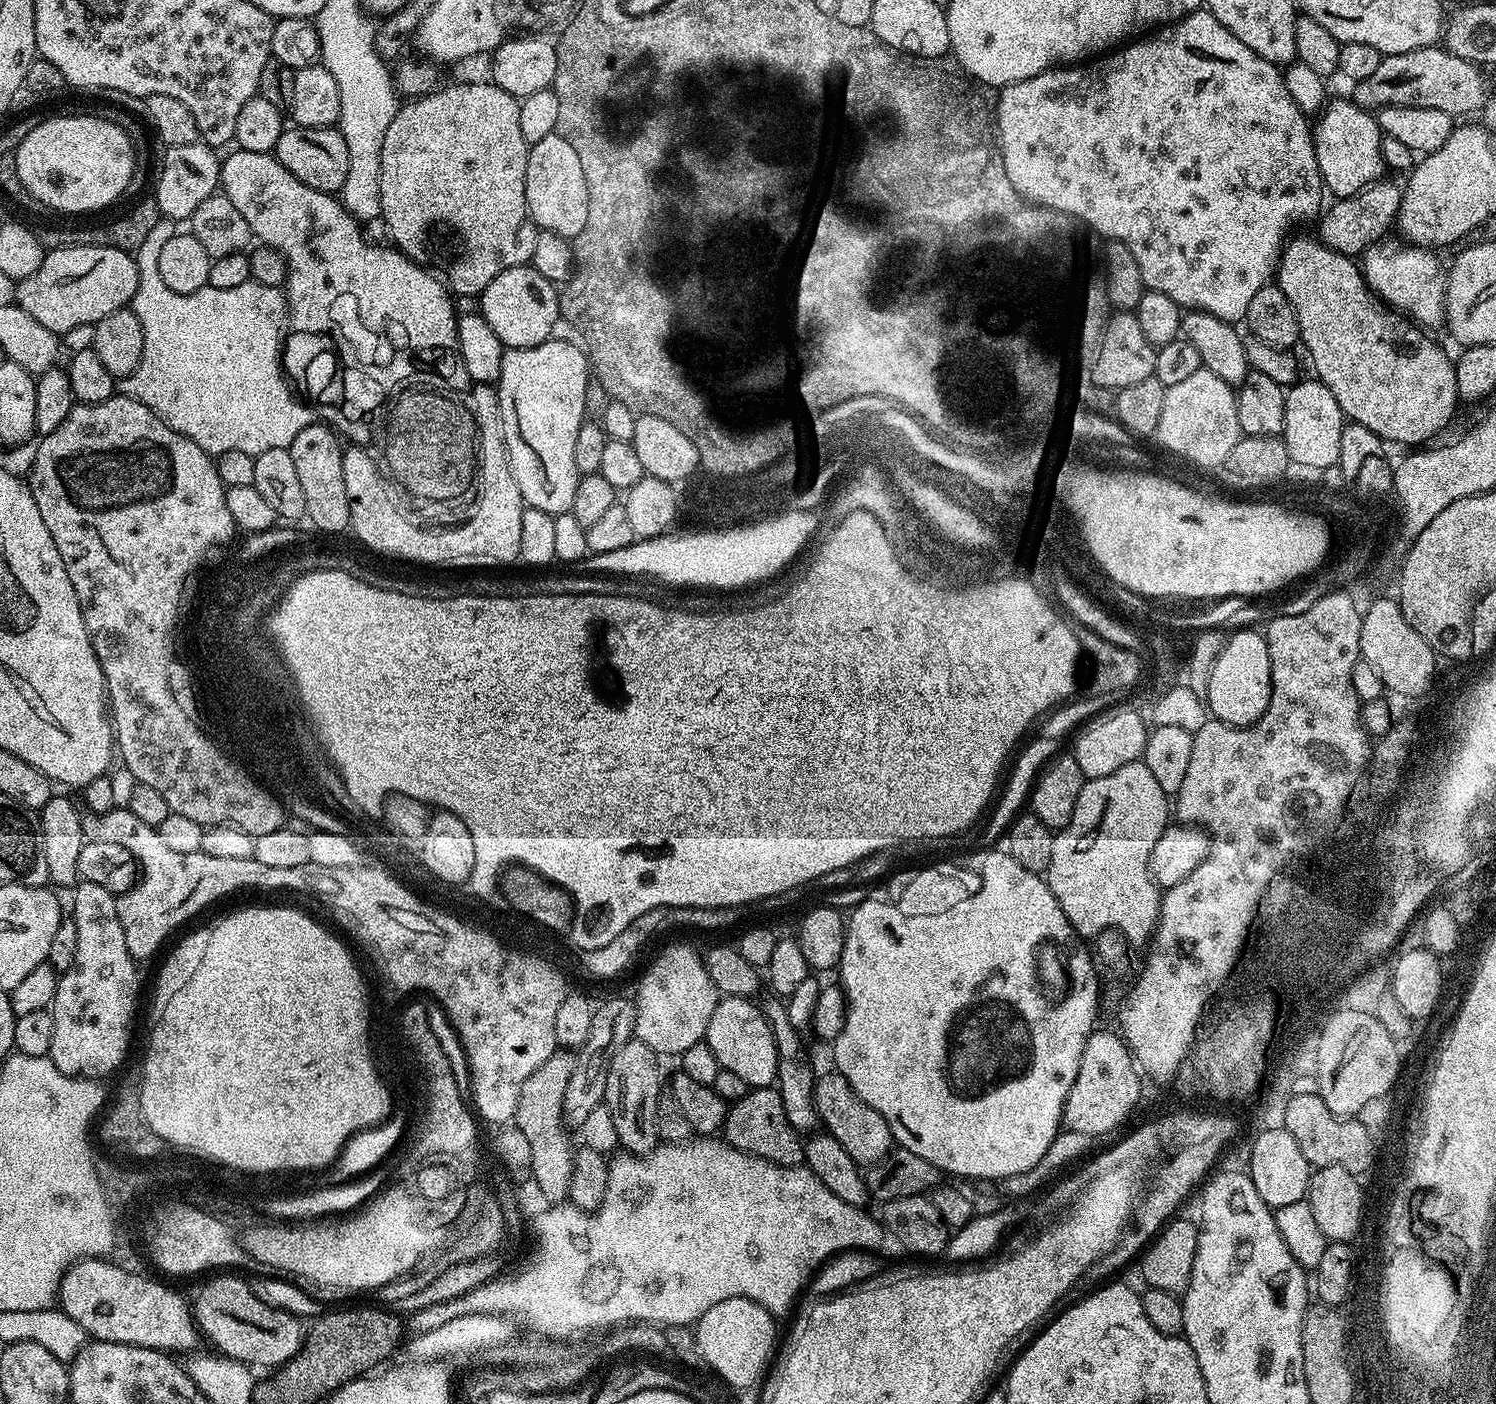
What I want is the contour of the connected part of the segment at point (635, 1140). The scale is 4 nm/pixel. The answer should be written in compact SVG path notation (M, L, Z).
M629 1040L629 1044L621 1043L612 1053L606 1078L604 1104L610 1110L610 1118L614 1118L614 1130L618 1130L619 1147L634 1156L649 1156L661 1143L658 1134L658 1106L662 1095L661 1061L656 1053L650 1050L650 1046L646 1046L641 1040Z

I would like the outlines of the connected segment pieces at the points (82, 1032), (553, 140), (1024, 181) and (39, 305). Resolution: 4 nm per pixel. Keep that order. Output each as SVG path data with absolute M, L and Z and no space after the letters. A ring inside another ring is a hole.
M80 880L72 896L70 918L78 926L78 946L74 950L74 962L60 976L58 990L50 1009L54 1018L54 1042L50 1042L48 1055L54 1066L67 1076L105 1078L128 1056L128 1043L132 1040L132 1019L136 1016L136 999L140 996L140 972L138 962L126 946L126 933L118 920L116 896L94 882Z
M559 132L546 134L542 142L530 145L526 158L524 193L526 210L540 232L558 234L569 242L582 234L588 209L586 174L582 174L582 162L579 161L574 146L570 146L570 142L566 142L566 138L562 138Z
M1207 10L1183 16L1171 26L1161 27L1113 51L1107 58L1096 58L1079 66L1049 68L1034 78L1008 85L999 93L994 128L1005 156L1006 174L1021 196L1088 224L1093 233L1100 235L1101 232L1104 236L1112 236L1108 238L1115 243L1124 244L1138 262L1145 289L1166 294L1185 309L1203 310L1229 322L1240 322L1247 317L1250 298L1254 298L1277 271L1280 253L1293 231L1292 223L1299 216L1315 217L1321 211L1320 199L1326 196L1312 141L1313 125L1294 102L1290 90L1286 90L1283 71L1254 54L1246 42L1234 38L1231 30L1222 26L1222 22Z
M76 244L72 248L53 248L45 251L42 266L30 274L30 278L16 284L15 303L26 313L33 315L37 322L42 322L47 330L63 334L76 326L94 326L106 314L114 314L119 308L131 305L138 290L138 266L131 251L110 246Z

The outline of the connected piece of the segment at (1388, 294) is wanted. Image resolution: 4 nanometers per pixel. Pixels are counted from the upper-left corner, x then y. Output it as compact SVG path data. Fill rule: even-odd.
M1381 239L1369 245L1362 256L1364 281L1383 303L1393 304L1395 311L1409 312L1420 324L1436 328L1445 323L1444 291L1446 289L1446 268L1440 265L1435 251L1411 243L1399 244L1396 240Z

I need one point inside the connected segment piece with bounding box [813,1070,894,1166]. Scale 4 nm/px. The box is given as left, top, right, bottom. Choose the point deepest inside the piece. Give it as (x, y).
(865, 1135)

